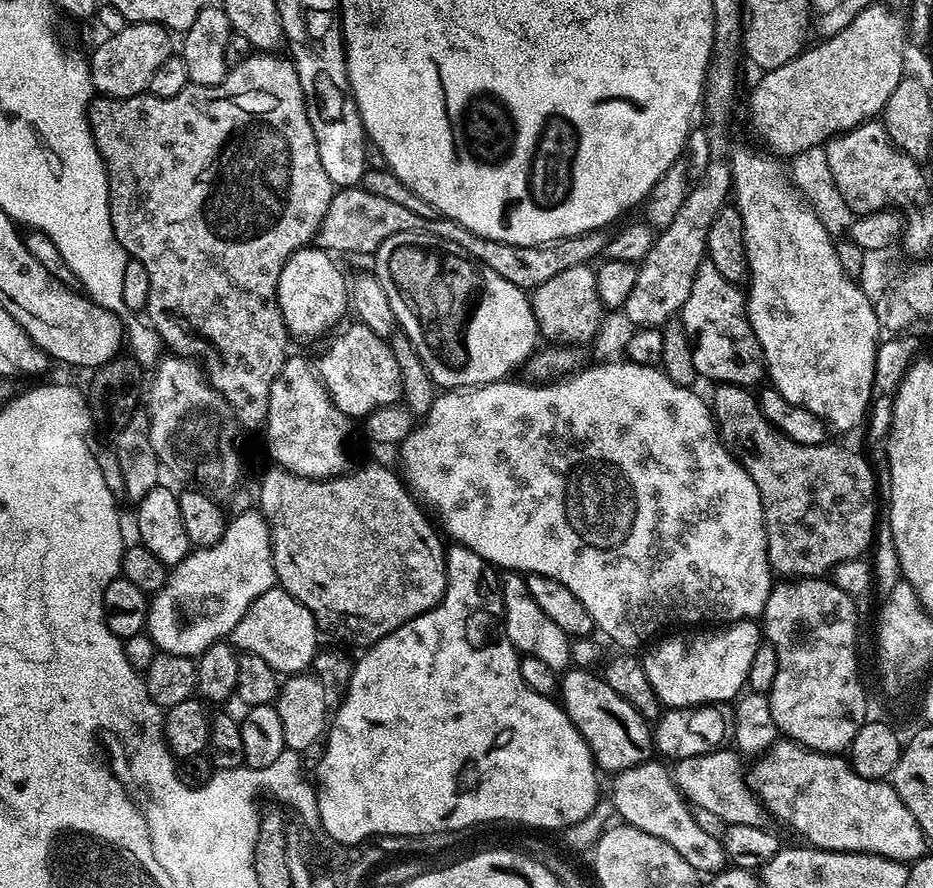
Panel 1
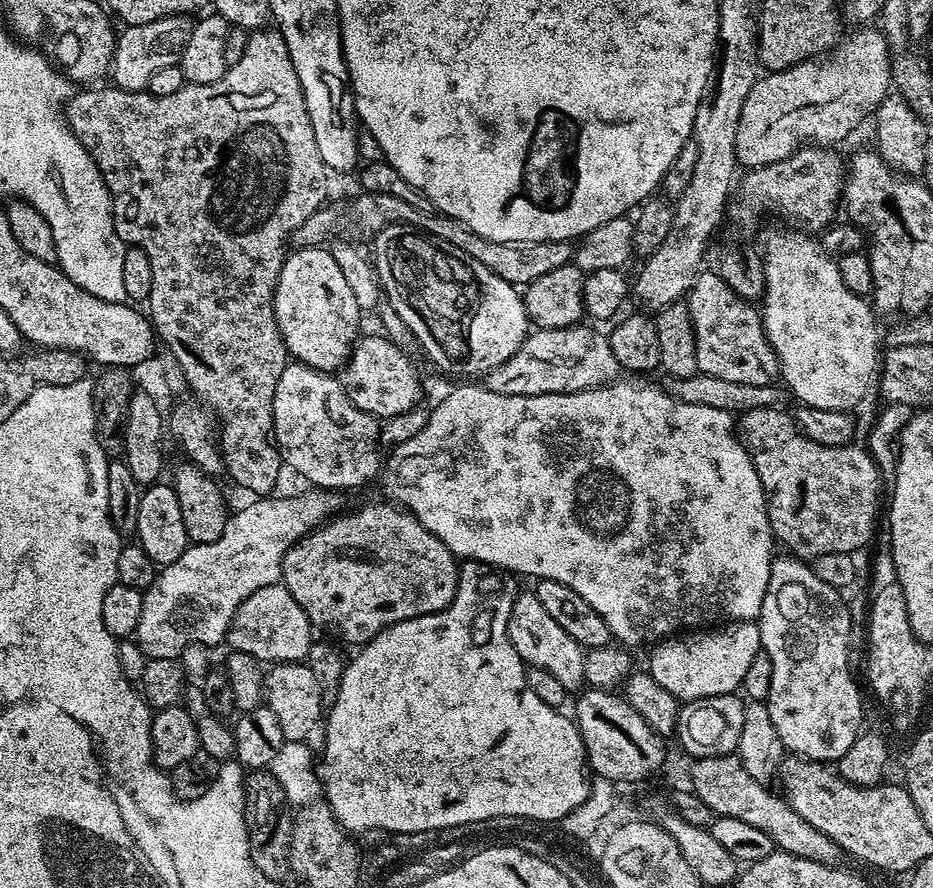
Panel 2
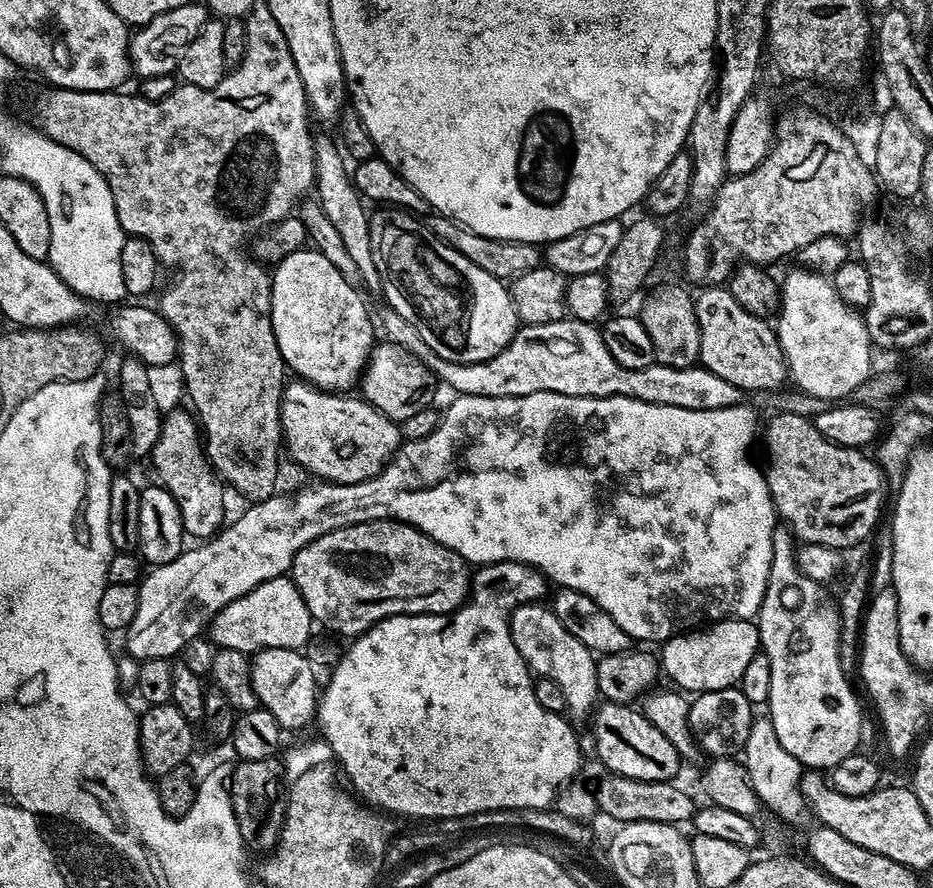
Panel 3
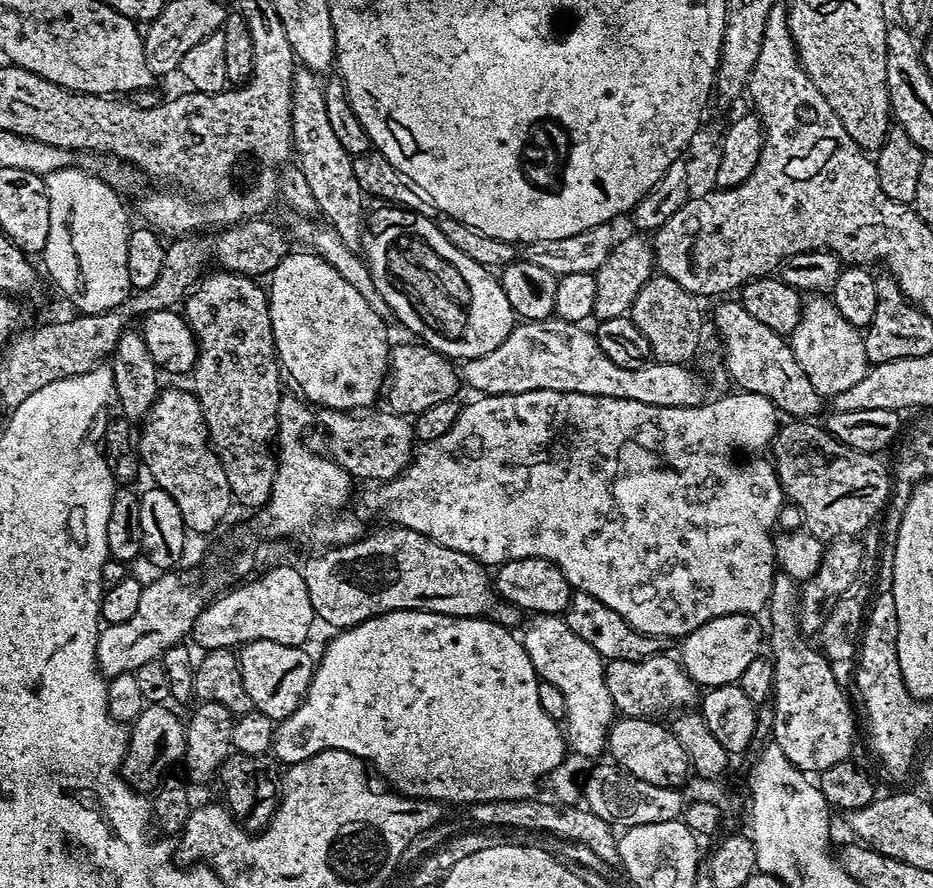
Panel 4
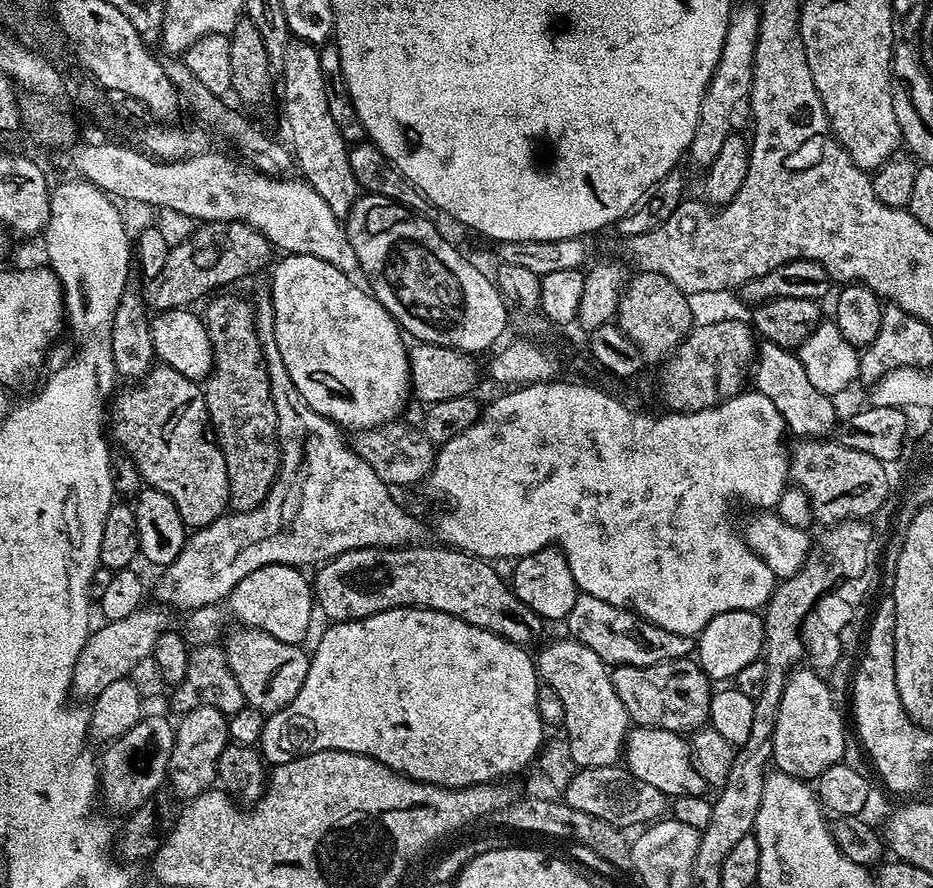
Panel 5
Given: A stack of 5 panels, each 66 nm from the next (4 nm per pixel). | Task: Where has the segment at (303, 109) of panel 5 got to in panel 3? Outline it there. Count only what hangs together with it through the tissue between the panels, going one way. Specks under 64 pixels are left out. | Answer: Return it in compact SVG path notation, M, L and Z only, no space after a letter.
M317 139L315 141L316 178L314 181L314 196L319 201L326 218L330 218L330 222L342 237L346 251L356 264L357 277L362 278L368 291L378 296L382 294L382 290L377 266L374 264L373 248L370 246L370 216L369 213L364 213L365 201L350 179L350 168L349 165L344 165L345 157L342 155L341 149L335 143L333 144L328 140Z

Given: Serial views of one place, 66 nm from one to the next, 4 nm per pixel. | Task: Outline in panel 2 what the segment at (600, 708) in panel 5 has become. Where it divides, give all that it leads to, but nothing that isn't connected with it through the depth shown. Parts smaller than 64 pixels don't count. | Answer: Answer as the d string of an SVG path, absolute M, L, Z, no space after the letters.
M519 593L516 596L508 623L508 633L510 634L511 644L518 651L519 656L523 658L525 665L549 671L569 692L576 692L581 689L581 686L585 683L583 662L585 651L543 609L535 593Z

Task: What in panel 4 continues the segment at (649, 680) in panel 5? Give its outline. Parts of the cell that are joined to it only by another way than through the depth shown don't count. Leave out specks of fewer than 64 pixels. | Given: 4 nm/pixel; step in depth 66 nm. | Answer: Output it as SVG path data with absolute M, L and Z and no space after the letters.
M659 652L642 660L616 659L605 663L605 684L619 715L640 719L662 718L660 716L666 713L686 710L697 703L698 686L673 655L664 655Z

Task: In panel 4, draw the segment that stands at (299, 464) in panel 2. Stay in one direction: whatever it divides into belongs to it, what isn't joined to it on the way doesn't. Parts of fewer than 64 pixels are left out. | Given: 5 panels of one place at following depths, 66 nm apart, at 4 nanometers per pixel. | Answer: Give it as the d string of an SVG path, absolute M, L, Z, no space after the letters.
M324 410L319 413L318 424L324 427L324 432L328 435L328 448L331 459L335 460L338 466L342 466L348 471L348 475L357 481L364 482L387 482L393 480L399 472L403 472L412 460L414 451L414 424L409 417L400 416L397 412L383 410L364 410L359 414L349 414L346 412L336 412Z

